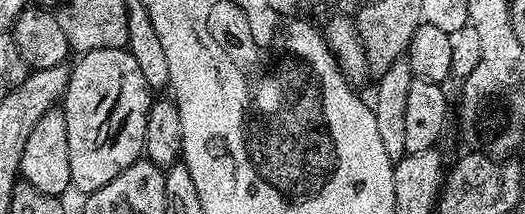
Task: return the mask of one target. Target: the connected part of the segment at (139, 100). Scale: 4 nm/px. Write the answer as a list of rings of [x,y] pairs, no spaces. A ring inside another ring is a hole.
[[[108,48],[107,50],[86,52],[78,60],[81,61],[77,65],[74,63],[69,73],[69,85],[65,88],[63,107],[67,118],[67,155],[71,157],[71,185],[74,189],[78,188],[81,194],[88,194],[107,186],[107,182],[111,182],[111,178],[123,174],[123,170],[127,170],[127,166],[142,159],[145,150],[143,134],[147,134],[147,114],[151,103],[151,90],[147,86],[147,82],[143,82],[143,73],[139,71],[139,65],[135,63],[135,58],[131,58],[131,54],[125,48]]]

